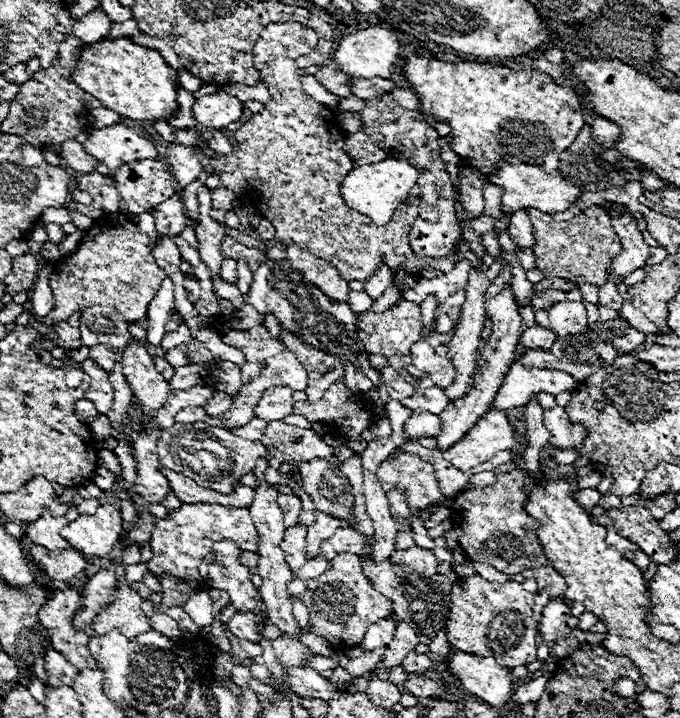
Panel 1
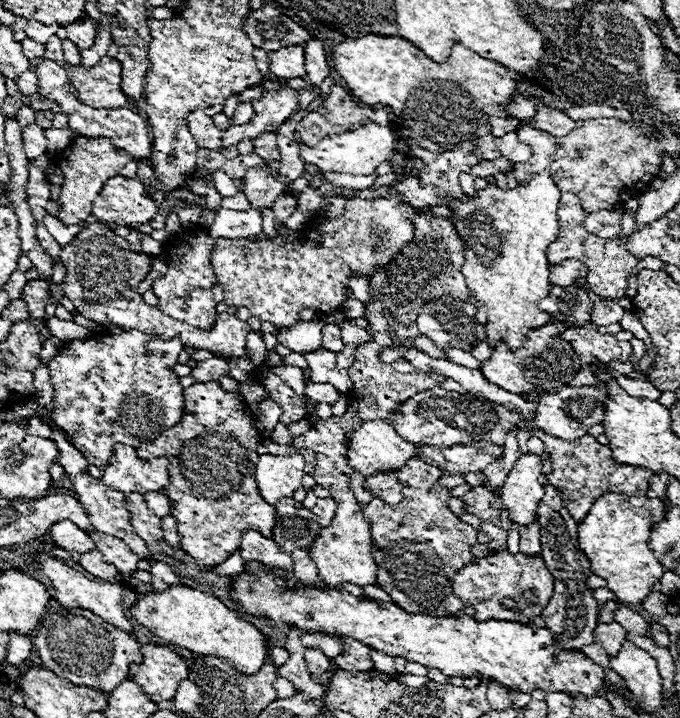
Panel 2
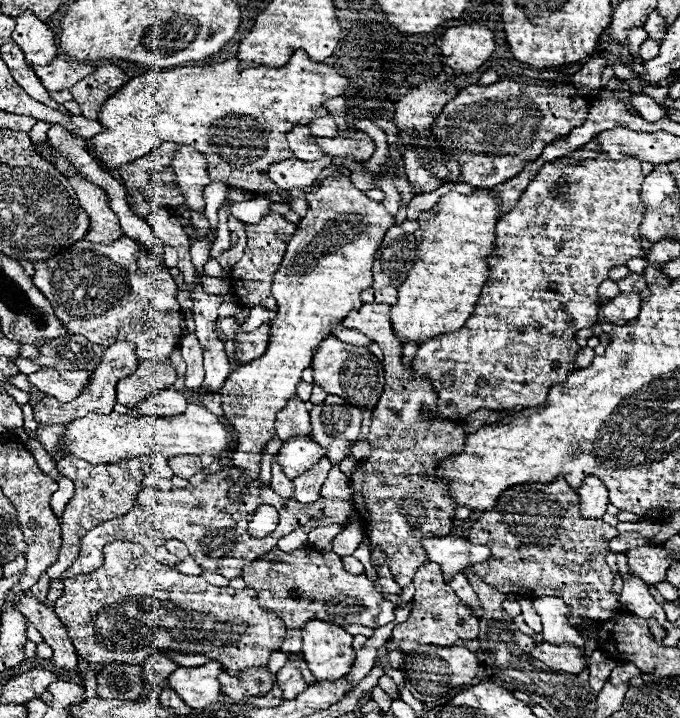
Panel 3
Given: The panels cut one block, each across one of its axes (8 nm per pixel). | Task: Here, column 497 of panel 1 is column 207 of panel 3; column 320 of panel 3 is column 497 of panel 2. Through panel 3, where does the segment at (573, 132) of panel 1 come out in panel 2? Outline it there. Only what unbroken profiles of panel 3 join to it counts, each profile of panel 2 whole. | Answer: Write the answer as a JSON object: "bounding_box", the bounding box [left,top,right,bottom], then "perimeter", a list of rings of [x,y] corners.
{"bounding_box":[332,34,514,198],"perimeter":[[[366,34],[362,38],[346,38],[334,48],[332,62],[334,70],[346,82],[346,86],[356,98],[360,98],[368,106],[382,104],[392,108],[392,112],[404,120],[406,128],[412,128],[412,136],[402,136],[402,138],[406,140],[412,154],[424,162],[424,168],[418,174],[420,182],[434,184],[438,196],[450,194],[454,198],[462,198],[464,192],[460,188],[458,174],[468,172],[474,164],[480,162],[472,154],[474,140],[478,140],[488,132],[490,116],[508,116],[506,110],[500,108],[502,104],[510,102],[510,98],[514,96],[514,80],[510,78],[508,70],[502,64],[486,60],[476,52],[464,48],[460,42],[454,44],[448,62],[436,64],[408,40],[396,36],[374,36],[374,34]]]}

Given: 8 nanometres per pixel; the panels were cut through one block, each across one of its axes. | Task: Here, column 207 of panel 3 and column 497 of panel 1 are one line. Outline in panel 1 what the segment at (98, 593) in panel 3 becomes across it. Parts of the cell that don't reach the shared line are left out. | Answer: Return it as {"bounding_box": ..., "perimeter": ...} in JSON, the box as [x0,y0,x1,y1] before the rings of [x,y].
{"bounding_box":[448,576,538,668],"perimeter":[[[470,576],[470,578],[458,578],[454,588],[452,588],[452,608],[448,616],[448,644],[452,650],[462,650],[462,652],[472,652],[474,656],[492,656],[494,660],[500,660],[504,668],[516,668],[522,664],[530,664],[538,660],[536,656],[536,622],[534,622],[534,594],[526,592],[520,582],[490,582],[484,580],[482,576]]]}

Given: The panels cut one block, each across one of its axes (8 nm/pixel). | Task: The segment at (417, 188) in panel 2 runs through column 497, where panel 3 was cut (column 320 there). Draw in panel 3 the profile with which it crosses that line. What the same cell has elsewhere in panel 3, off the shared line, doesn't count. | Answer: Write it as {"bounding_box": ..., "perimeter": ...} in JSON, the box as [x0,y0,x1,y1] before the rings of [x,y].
{"bounding_box":[220,176,396,486],"perimeter":[[[328,176],[318,190],[306,194],[306,200],[308,212],[298,222],[272,280],[278,310],[270,322],[270,346],[260,358],[232,372],[220,390],[224,418],[238,438],[232,464],[246,472],[246,478],[240,478],[242,486],[258,478],[262,450],[276,434],[276,412],[294,396],[302,370],[312,364],[318,344],[330,336],[334,322],[362,306],[360,292],[374,280],[372,264],[376,250],[386,230],[396,224],[396,218],[386,212],[384,204],[370,200],[354,188],[348,176]]]}

